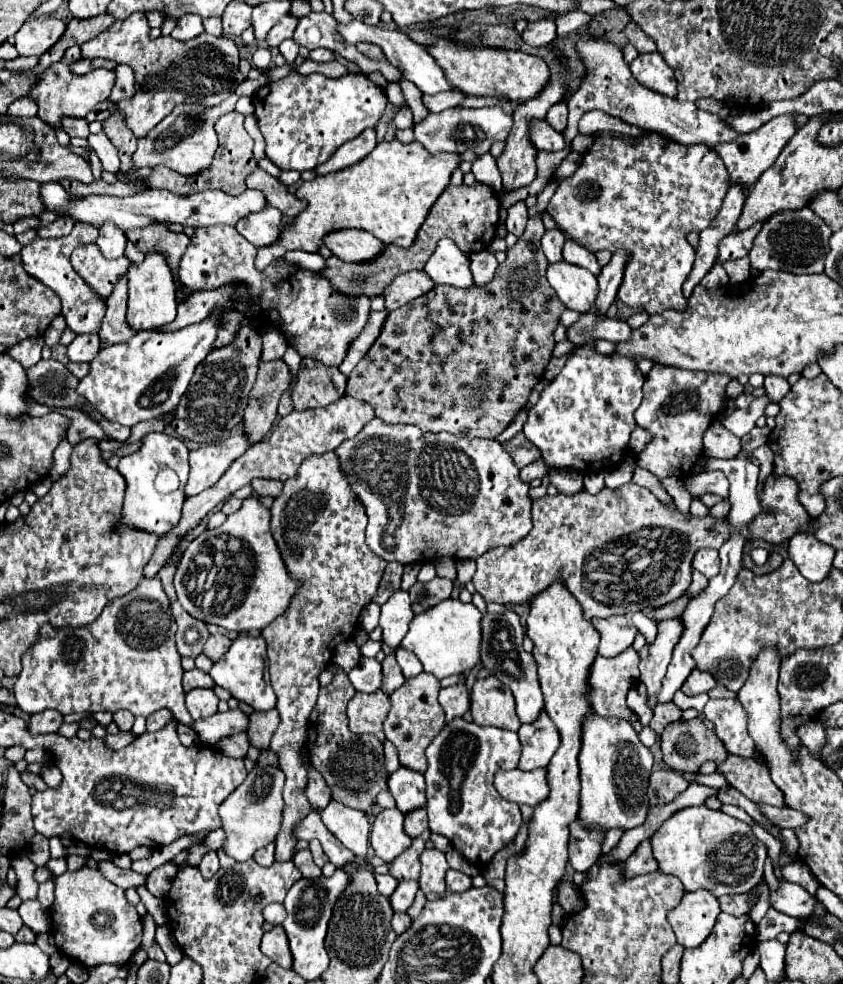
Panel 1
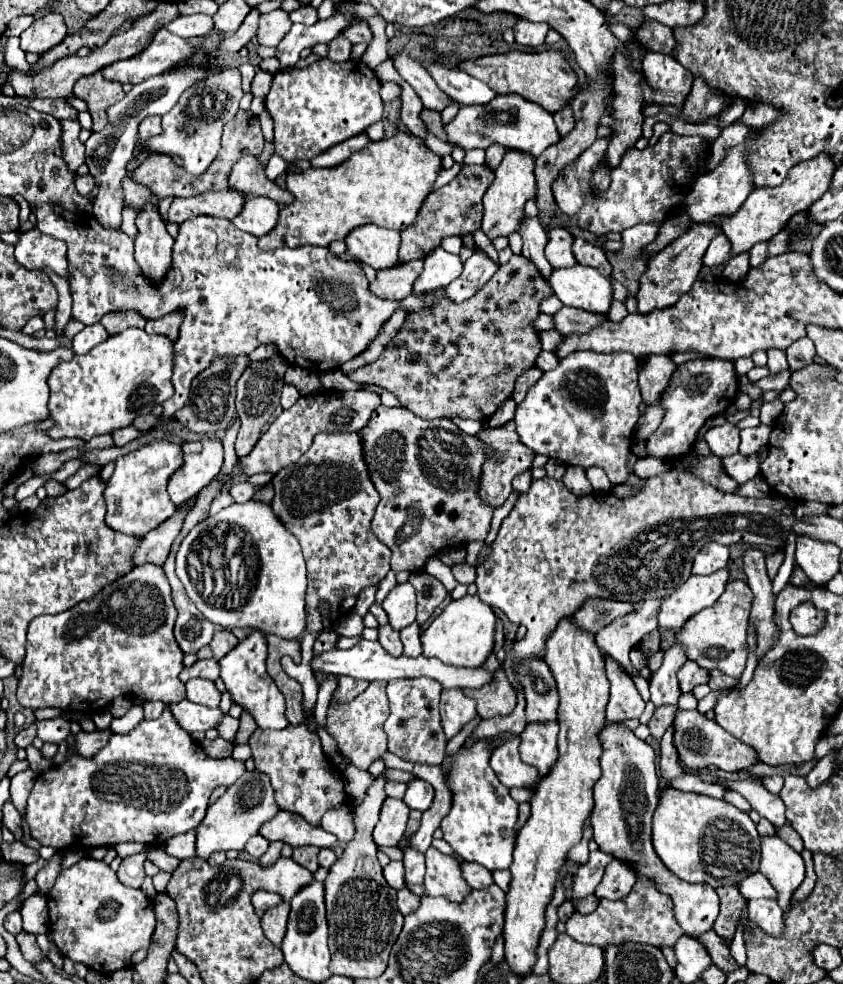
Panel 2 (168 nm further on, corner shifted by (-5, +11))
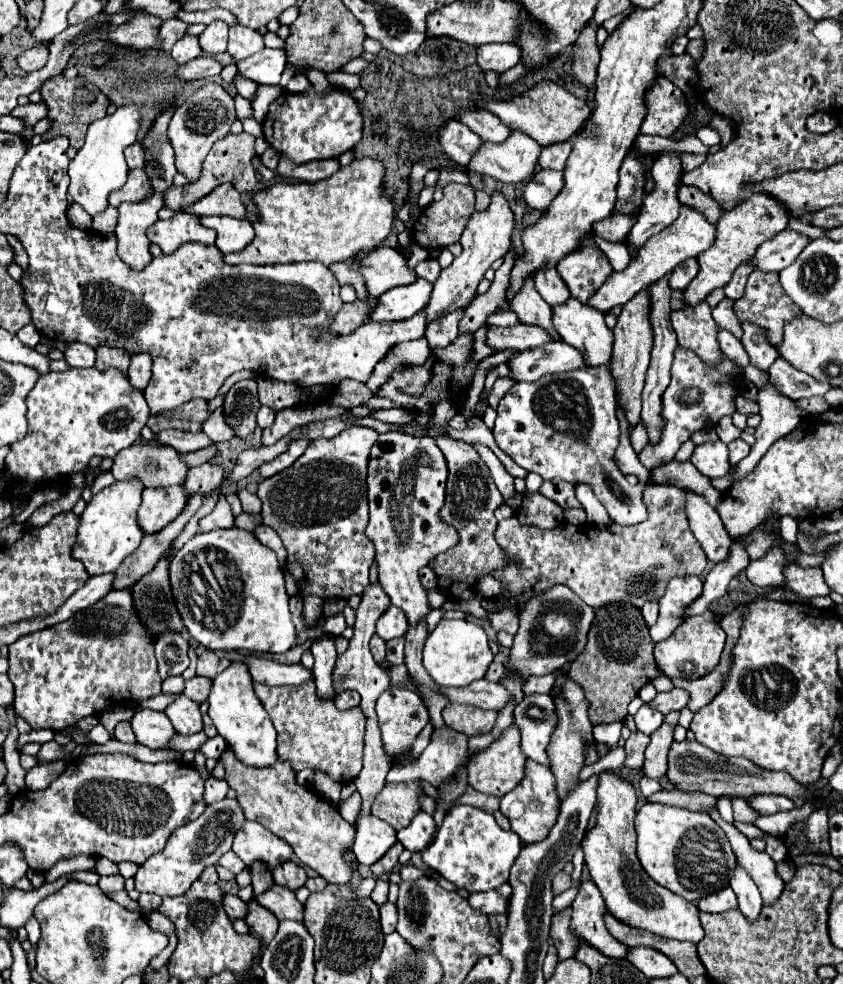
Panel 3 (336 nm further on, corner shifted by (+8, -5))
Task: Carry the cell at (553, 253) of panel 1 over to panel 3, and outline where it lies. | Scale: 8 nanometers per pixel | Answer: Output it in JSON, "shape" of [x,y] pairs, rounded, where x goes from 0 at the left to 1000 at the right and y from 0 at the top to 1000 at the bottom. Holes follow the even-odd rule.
{"shape":[[[645,272],[633,280],[636,287],[636,295],[638,299],[643,299],[643,303],[652,309],[652,311],[662,311],[669,309],[676,303],[676,297],[669,289],[669,285],[662,280],[660,272]]]}

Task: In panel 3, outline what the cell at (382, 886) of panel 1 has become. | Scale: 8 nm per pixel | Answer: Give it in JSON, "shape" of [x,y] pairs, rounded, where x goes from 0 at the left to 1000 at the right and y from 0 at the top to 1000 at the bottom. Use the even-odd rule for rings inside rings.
{"shape":[[[448,892],[448,894],[446,894],[446,902],[444,902],[444,907],[441,907],[441,915],[444,915],[448,921],[460,915],[460,894],[458,894],[458,892]]]}

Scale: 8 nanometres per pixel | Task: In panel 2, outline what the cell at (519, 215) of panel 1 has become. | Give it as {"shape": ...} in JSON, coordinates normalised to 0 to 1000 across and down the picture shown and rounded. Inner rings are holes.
{"shape":[[[620,222],[620,228],[616,228],[613,234],[620,240],[620,260],[625,260],[642,276],[644,283],[651,280],[656,274],[654,268],[647,262],[647,248],[649,248],[649,236],[642,232],[639,222]]]}

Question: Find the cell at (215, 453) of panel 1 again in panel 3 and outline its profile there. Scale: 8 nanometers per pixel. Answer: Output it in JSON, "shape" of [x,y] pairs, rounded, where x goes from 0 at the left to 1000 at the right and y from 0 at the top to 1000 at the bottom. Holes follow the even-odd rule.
{"shape":[[[216,494],[173,496],[164,516],[164,535],[173,543],[185,543],[197,537],[218,516],[221,502]]]}

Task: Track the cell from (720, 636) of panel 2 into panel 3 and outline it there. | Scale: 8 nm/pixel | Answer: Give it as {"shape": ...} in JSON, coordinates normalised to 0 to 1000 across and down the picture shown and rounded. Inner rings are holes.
{"shape":[[[837,622],[830,626],[816,628],[809,636],[804,636],[800,640],[800,644],[795,648],[790,648],[788,652],[781,652],[776,659],[776,669],[778,669],[781,679],[790,687],[826,691],[830,687],[837,687],[840,683],[845,683],[852,677],[854,665],[859,661],[859,652],[861,652],[859,640],[847,632],[847,624]]]}

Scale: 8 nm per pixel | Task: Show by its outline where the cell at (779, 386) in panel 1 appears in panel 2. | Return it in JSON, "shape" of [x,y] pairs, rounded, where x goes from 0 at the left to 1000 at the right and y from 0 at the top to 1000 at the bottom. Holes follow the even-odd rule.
{"shape":[[[912,356],[910,362],[912,362],[910,374],[912,374],[915,380],[926,380],[926,378],[934,376],[934,362],[931,362],[931,356]]]}

